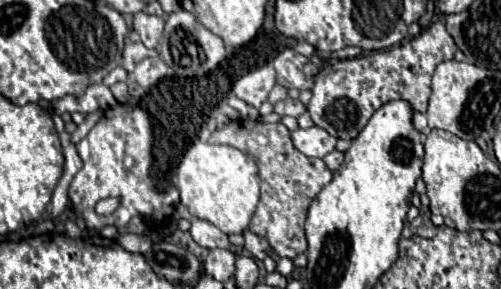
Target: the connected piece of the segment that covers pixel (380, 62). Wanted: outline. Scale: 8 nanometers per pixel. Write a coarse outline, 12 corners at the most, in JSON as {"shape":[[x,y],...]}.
{"shape":[[441,21],[411,41],[332,60],[307,111],[355,139],[387,101],[425,113],[437,63],[457,45]]}

